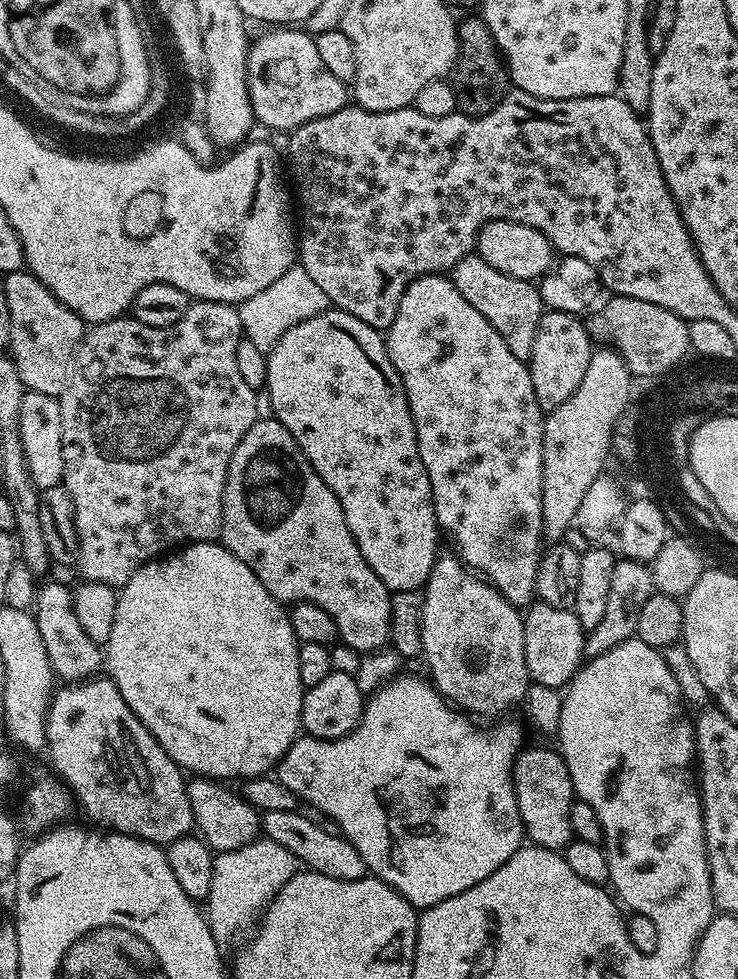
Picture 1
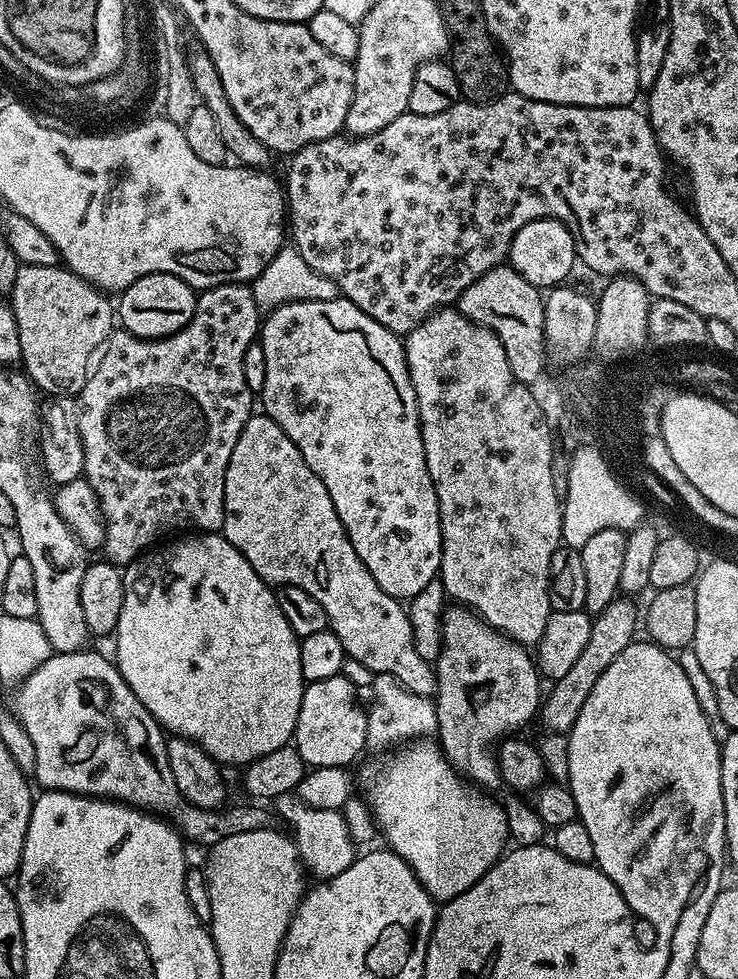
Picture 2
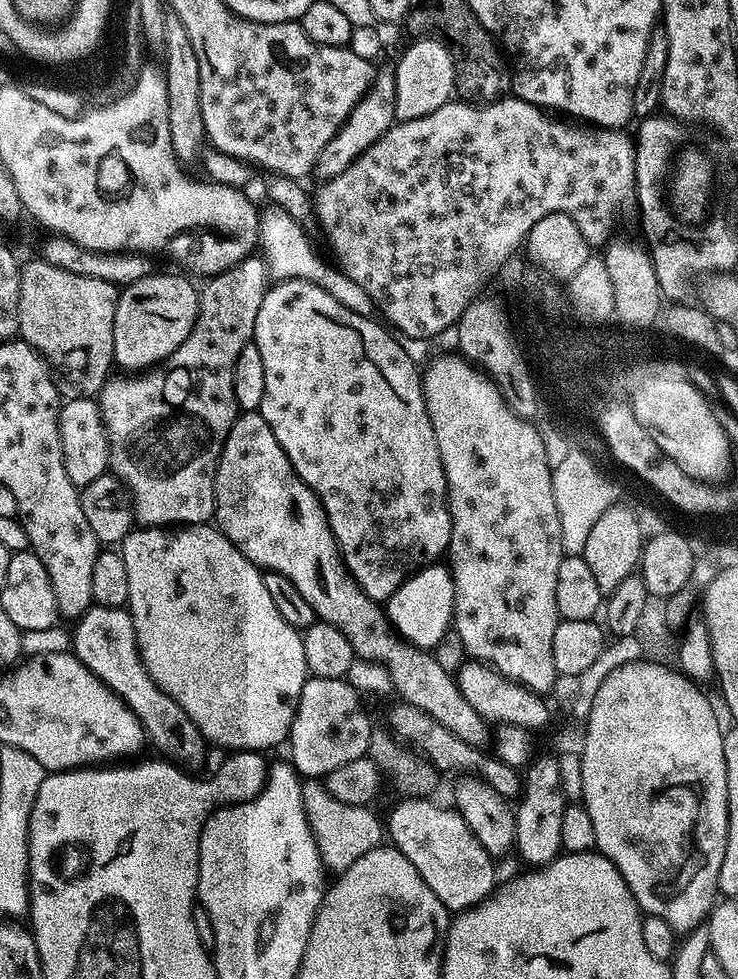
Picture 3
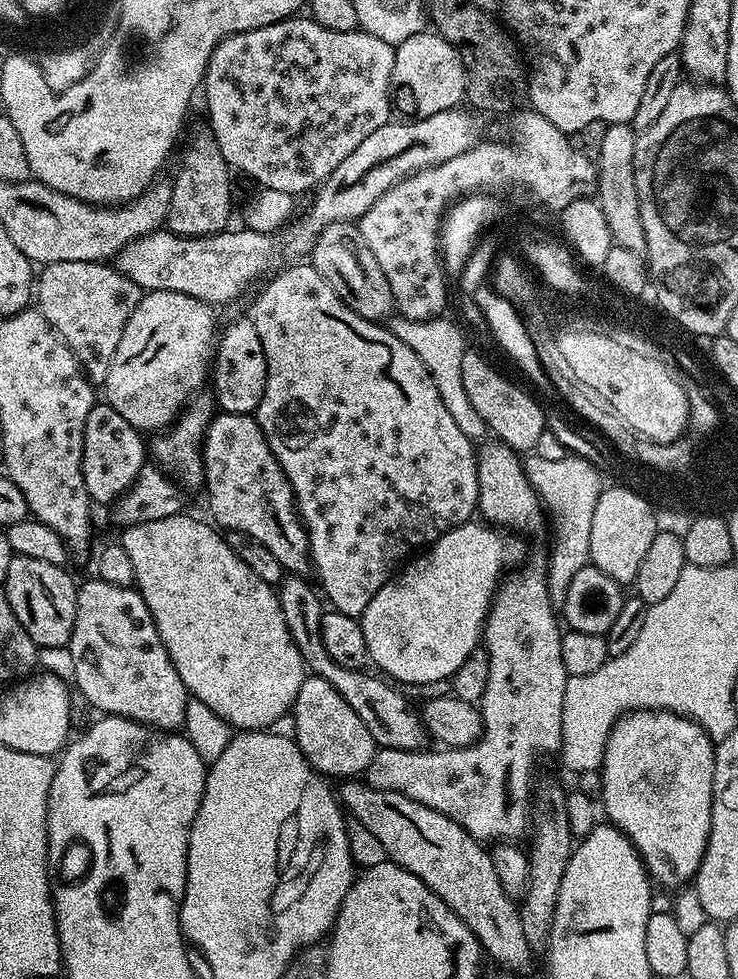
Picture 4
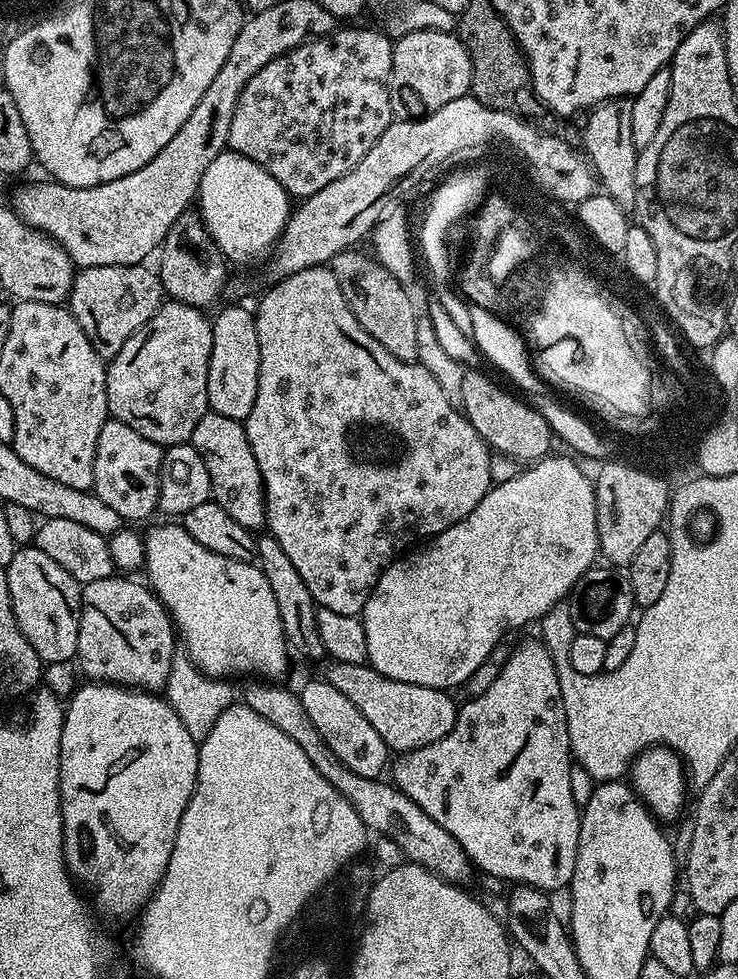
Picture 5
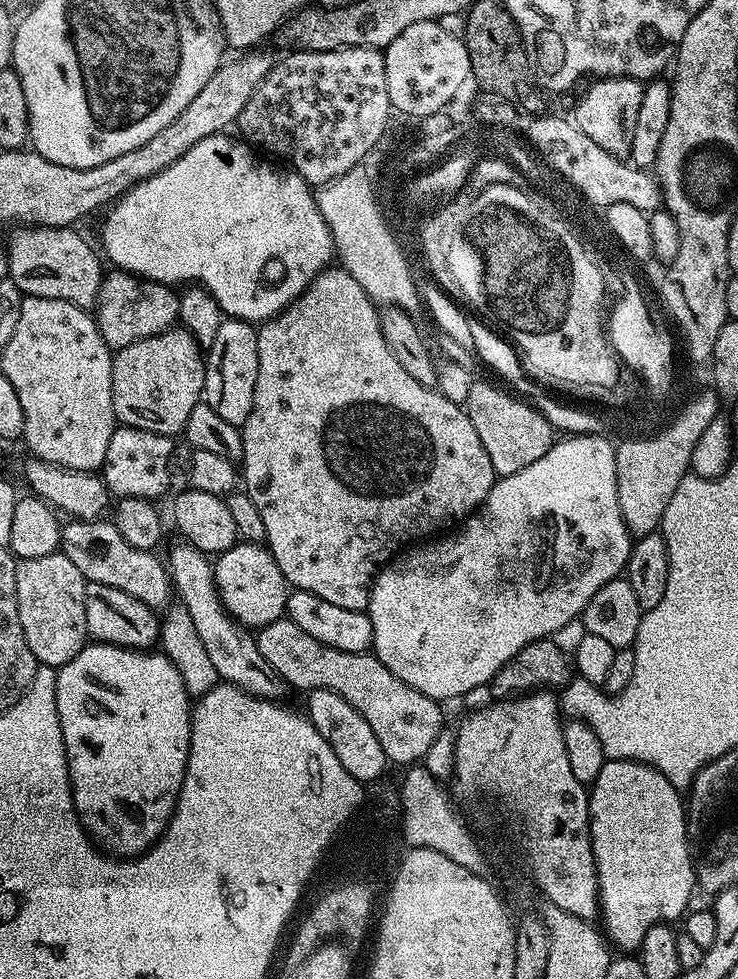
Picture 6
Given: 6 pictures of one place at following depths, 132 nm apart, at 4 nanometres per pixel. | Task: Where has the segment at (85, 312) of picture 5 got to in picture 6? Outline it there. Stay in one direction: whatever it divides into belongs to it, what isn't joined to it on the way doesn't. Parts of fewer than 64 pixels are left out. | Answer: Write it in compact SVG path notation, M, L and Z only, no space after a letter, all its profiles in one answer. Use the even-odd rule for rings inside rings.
M119 270L109 271L100 283L94 319L102 338L113 350L130 346L142 338L167 332L179 321L179 318L180 297L167 284L142 280L138 276Z

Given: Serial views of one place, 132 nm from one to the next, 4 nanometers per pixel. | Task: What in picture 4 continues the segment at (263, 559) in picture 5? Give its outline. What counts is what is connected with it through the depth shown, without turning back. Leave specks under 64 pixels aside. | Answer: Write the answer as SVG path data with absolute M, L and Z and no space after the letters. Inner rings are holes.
M300 574L285 575L278 585L278 595L282 606L282 618L286 618L286 630L290 630L290 638L294 638L294 646L298 646L298 654L302 654L305 669L311 675L330 682L330 686L334 686L334 690L338 690L338 694L346 698L347 704L354 709L354 714L362 718L366 730L370 730L377 746L407 752L423 749L427 745L424 743L429 743L430 740L428 731L424 729L424 721L420 719L417 705L411 699L408 701L399 692L401 689L395 683L379 675L371 676L368 670L338 666L338 662L330 658L326 646L322 643L320 629L326 608L322 603L321 593L313 583L311 586L304 579L306 578Z

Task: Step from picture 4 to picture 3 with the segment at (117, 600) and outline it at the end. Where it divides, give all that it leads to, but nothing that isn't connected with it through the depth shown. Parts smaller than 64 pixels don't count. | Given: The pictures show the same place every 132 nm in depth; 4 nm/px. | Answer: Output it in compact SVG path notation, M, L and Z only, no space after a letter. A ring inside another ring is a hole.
M96 604L75 621L76 632L71 633L70 648L107 687L123 700L132 713L140 719L144 735L157 748L161 757L181 766L199 765L206 751L206 741L198 726L190 722L186 710L166 694L146 670L136 641L134 622L127 607Z

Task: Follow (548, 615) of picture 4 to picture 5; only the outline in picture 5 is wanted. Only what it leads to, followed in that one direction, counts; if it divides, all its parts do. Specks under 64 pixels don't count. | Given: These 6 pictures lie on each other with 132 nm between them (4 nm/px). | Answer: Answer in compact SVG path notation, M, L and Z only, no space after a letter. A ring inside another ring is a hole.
M539 639L528 640L525 644L518 645L516 649L513 647L508 653L508 660L502 666L498 678L494 678L490 690L486 690L486 694L473 696L465 701L465 704L459 705L456 721L450 734L446 734L446 738L438 738L438 742L430 742L430 746L422 746L413 752L397 755L391 761L391 783L399 792L406 794L406 798L413 800L423 812L430 814L430 818L434 818L434 822L438 822L438 826L442 826L442 830L450 833L458 842L458 846L462 846L469 861L479 871L481 868L481 873L484 876L493 876L497 882L512 880L513 885L525 884L549 894L555 894L559 888L567 889L571 885L576 869L582 808L581 805L574 802L574 793L570 791L570 774L574 767L572 747L566 726L566 710L562 702L562 690L558 686L558 670L554 666L554 658L549 654L548 647Z

